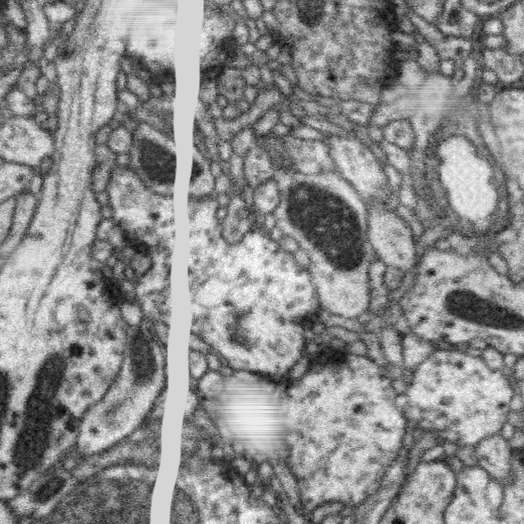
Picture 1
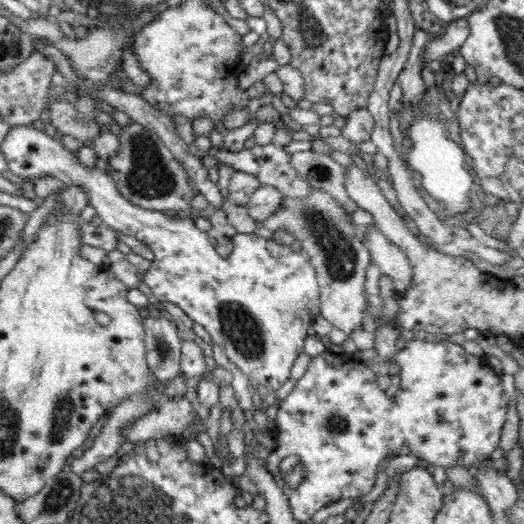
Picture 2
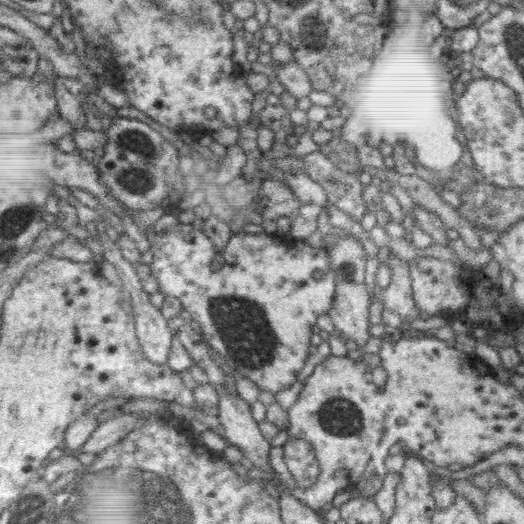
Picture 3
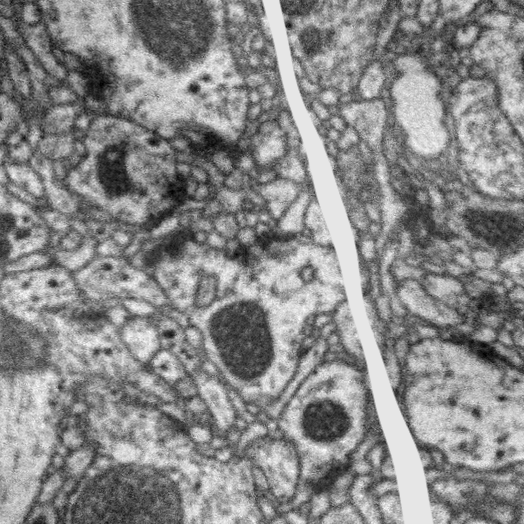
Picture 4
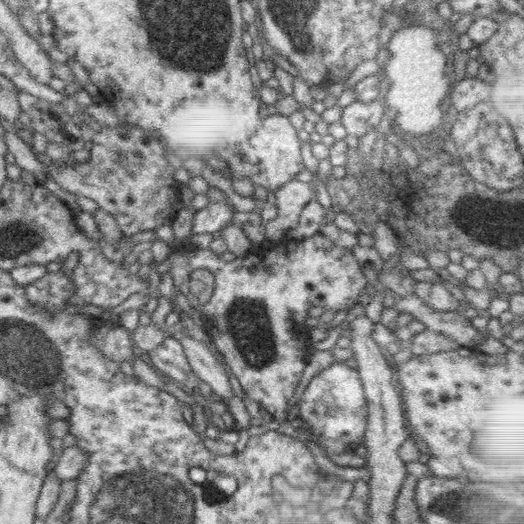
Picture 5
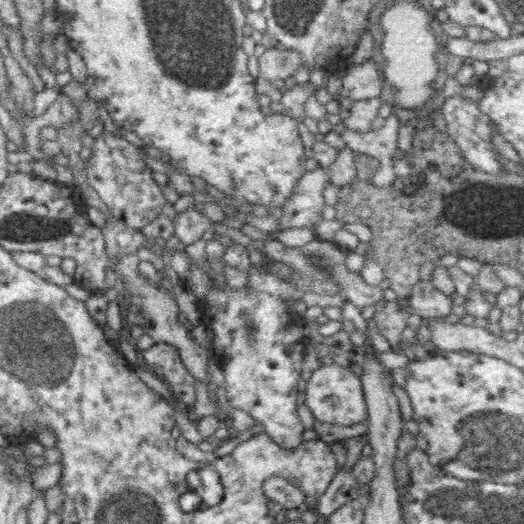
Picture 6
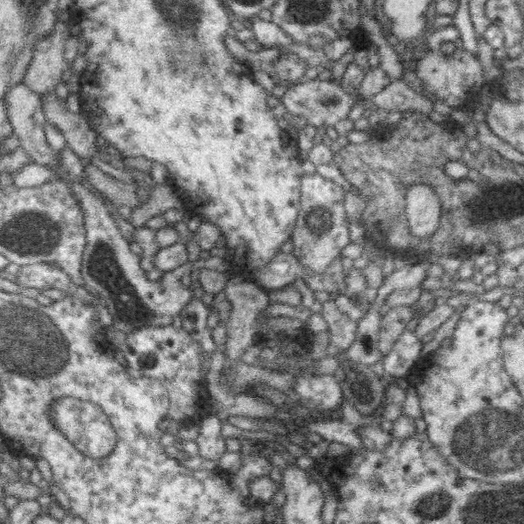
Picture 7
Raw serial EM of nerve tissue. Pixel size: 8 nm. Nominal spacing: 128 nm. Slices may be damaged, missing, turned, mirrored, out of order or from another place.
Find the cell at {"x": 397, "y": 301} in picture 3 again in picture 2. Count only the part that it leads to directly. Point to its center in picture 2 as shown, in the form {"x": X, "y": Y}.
{"x": 388, "y": 257}

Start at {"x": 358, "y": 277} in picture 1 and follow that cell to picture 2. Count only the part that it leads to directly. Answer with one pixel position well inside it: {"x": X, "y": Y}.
{"x": 325, "y": 229}

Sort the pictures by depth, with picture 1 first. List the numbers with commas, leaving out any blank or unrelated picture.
1, 2, 3, 4, 5, 6, 7

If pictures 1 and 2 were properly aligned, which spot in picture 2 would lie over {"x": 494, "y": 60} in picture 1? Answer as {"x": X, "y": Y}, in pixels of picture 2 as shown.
{"x": 465, "y": 62}

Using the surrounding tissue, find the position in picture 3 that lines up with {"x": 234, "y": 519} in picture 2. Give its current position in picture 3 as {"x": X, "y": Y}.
{"x": 241, "y": 506}

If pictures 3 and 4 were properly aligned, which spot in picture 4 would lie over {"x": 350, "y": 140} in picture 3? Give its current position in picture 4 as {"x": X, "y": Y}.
{"x": 349, "y": 139}

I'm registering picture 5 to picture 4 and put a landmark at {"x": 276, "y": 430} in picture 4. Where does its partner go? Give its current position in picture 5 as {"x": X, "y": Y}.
{"x": 288, "y": 423}

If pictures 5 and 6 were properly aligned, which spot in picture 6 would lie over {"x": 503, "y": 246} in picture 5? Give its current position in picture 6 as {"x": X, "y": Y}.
{"x": 502, "y": 242}

